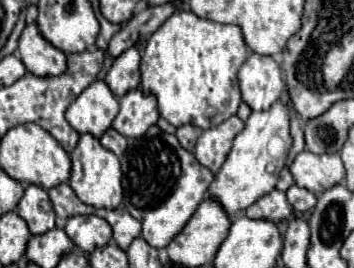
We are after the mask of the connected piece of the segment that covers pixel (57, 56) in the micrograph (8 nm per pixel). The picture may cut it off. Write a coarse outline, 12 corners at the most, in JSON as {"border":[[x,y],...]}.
{"border":[[37,29],[19,37],[21,61],[33,75],[59,75],[67,57]]}

